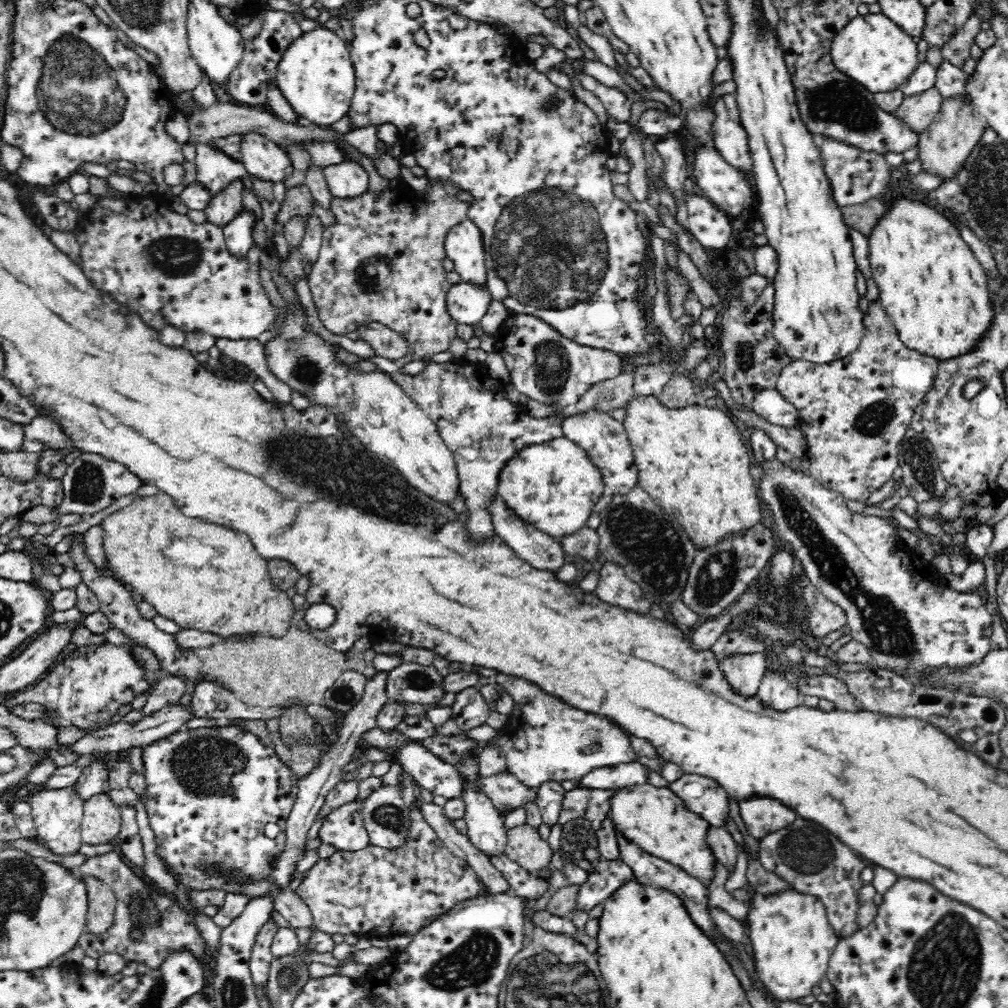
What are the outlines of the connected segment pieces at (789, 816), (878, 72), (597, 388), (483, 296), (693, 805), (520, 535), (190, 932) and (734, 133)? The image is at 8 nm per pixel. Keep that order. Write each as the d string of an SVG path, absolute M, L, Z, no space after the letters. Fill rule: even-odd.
M756 798L740 802L740 816L750 838L756 842L764 836L790 826L796 819L794 810L788 810L782 802L772 798Z
M882 11L852 18L833 38L831 57L842 73L856 79L871 93L898 89L919 65L917 38Z
M625 369L614 378L604 379L592 385L575 403L568 403L564 408L564 417L580 414L590 407L604 409L611 414L619 407L626 406L626 401L634 396L634 378L630 369Z
M462 281L451 286L446 298L448 313L456 319L456 322L471 325L482 320L492 300L492 293L485 284Z
M684 773L667 787L683 800L688 810L699 814L710 825L723 825L729 812L728 794L713 778Z
M496 492L491 501L487 502L487 511L491 516L494 534L502 538L507 546L512 547L518 557L527 560L534 568L538 567L538 569L550 569L558 572L564 566L567 555L559 541L548 535L548 533L537 529L536 525L518 516L512 508L506 505L506 502L504 502L498 492Z
M116 851L90 857L79 869L83 875L96 875L112 888L117 897L114 920L110 928L97 934L98 940L92 940L90 932L80 936L78 946L84 949L86 956L98 959L106 954L118 954L126 961L138 962L148 966L150 970L158 970L172 952L187 950L201 966L204 983L214 976L214 968L208 962L208 942L200 933L194 915L177 903L168 892L158 886L148 886L148 882L136 876L134 870L122 861ZM136 927L143 929L141 940L134 940L132 936L132 930Z
M724 94L711 104L711 124L714 149L733 168L738 168L749 177L752 174L752 158L748 153L748 135L742 128L735 95Z

